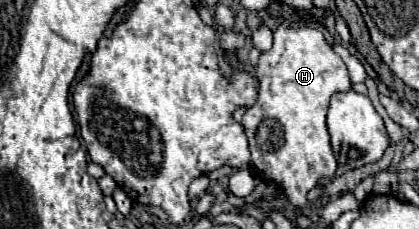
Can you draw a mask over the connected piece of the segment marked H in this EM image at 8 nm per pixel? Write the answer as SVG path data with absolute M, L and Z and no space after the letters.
M279 26L273 32L275 42L273 48L259 58L259 96L257 104L243 114L241 126L245 128L249 150L251 150L251 166L261 180L271 180L287 198L287 204L295 210L305 206L305 196L311 188L317 186L321 178L331 178L337 174L339 162L331 150L329 132L327 132L327 110L329 98L337 92L349 92L351 80L345 68L345 62L333 52L333 48L325 42L323 34L315 28L289 28Z

